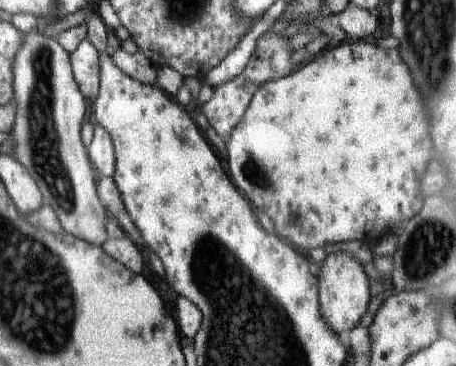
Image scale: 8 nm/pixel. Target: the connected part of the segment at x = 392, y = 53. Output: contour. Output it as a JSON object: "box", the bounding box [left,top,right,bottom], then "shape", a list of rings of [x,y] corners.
{"box":[227,41,431,249],"shape":[[[345,41],[343,43],[338,43],[335,47],[328,48],[329,51],[325,51],[323,55],[319,55],[317,59],[313,59],[311,63],[305,65],[305,67],[301,67],[301,69],[297,69],[297,71],[292,72],[290,75],[281,78],[275,78],[273,80],[264,82],[255,92],[243,118],[233,127],[231,131],[231,137],[229,137],[229,141],[227,141],[227,167],[229,167],[229,175],[231,175],[231,179],[233,179],[233,185],[251,201],[251,205],[255,205],[257,209],[263,209],[271,219],[273,219],[273,223],[275,223],[275,229],[277,229],[277,233],[281,235],[281,237],[285,237],[285,239],[291,239],[289,243],[293,243],[295,247],[299,247],[299,249],[310,249],[316,247],[323,247],[325,243],[341,243],[347,241],[354,240],[362,240],[364,243],[373,243],[379,242],[378,240],[381,237],[384,237],[386,234],[392,233],[393,229],[399,229],[400,231],[405,226],[405,223],[410,220],[419,209],[421,209],[421,201],[423,201],[423,197],[419,195],[419,189],[417,189],[417,185],[419,185],[419,177],[421,177],[421,173],[425,171],[425,167],[427,167],[427,163],[429,163],[429,159],[431,159],[431,141],[429,141],[429,121],[427,121],[427,113],[425,113],[425,109],[423,109],[423,103],[421,103],[421,95],[417,93],[417,89],[415,89],[415,85],[413,85],[413,81],[411,81],[411,75],[409,75],[409,69],[407,69],[407,65],[399,59],[399,53],[395,51],[395,49],[379,49],[379,47],[375,47],[375,45],[367,45],[362,41]]]}

